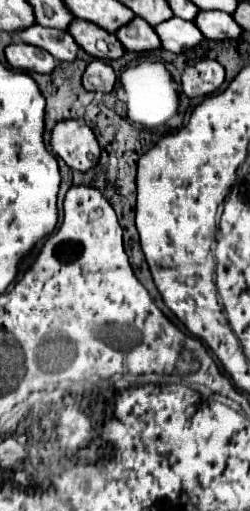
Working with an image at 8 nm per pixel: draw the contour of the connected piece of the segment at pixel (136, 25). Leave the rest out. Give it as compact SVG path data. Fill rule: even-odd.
M141 18L131 20L129 24L121 26L117 30L117 40L123 44L125 50L133 50L133 52L143 52L143 50L155 50L159 48L159 38L153 30L151 24L147 24Z

